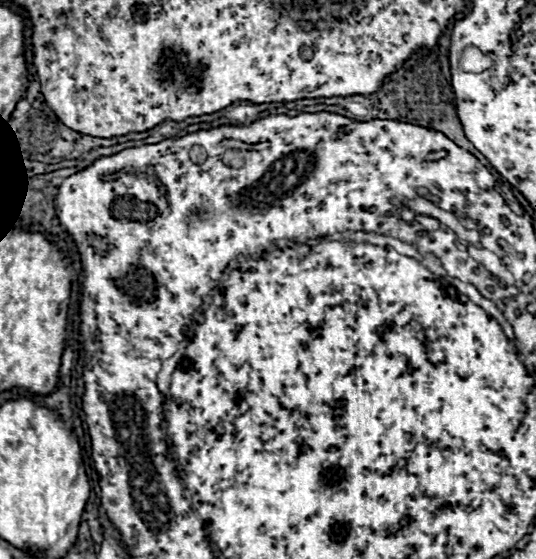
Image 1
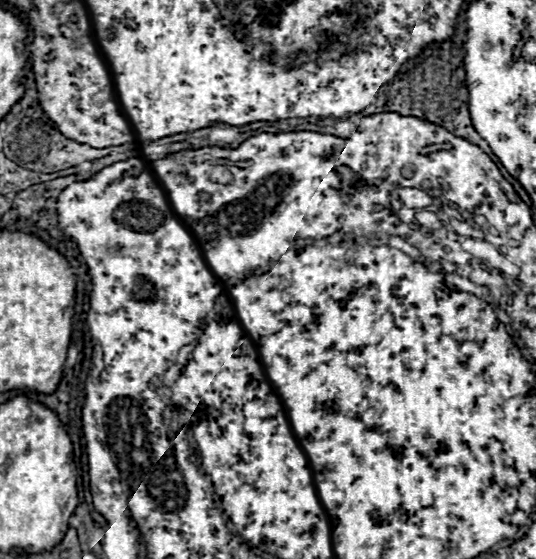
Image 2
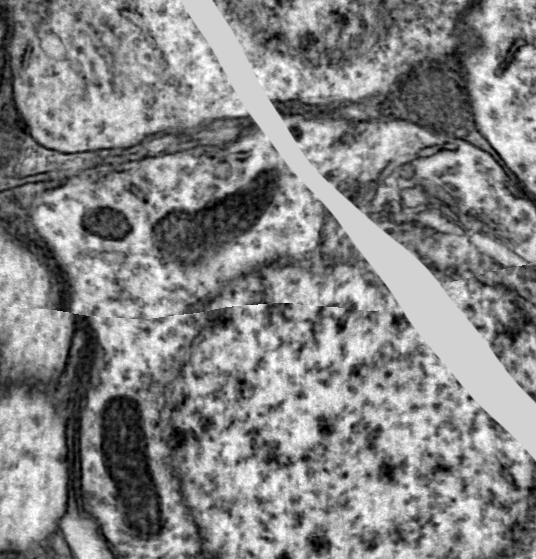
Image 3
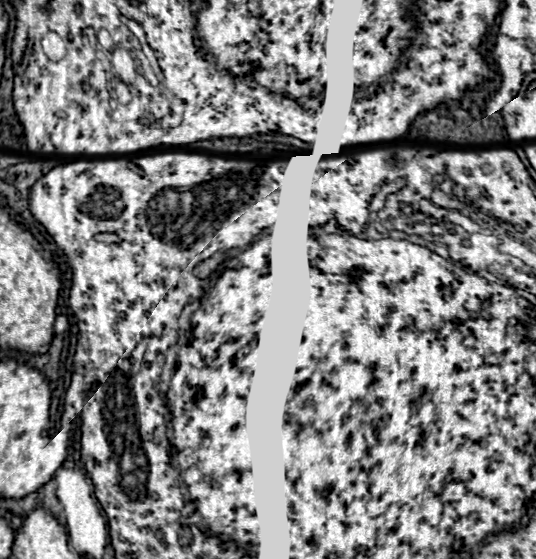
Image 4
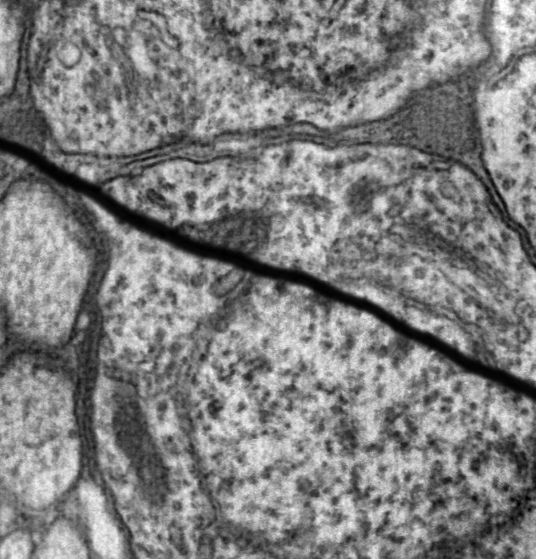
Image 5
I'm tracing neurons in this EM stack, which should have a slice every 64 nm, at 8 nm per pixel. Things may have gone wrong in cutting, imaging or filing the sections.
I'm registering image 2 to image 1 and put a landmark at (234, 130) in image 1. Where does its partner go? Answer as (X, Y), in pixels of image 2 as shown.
(216, 146)

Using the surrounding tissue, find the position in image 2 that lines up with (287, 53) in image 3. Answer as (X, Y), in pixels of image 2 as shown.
(273, 74)

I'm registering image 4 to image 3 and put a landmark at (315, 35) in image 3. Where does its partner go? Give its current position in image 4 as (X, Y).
(294, 66)

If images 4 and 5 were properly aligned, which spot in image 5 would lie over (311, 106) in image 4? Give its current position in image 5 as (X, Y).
(326, 90)

